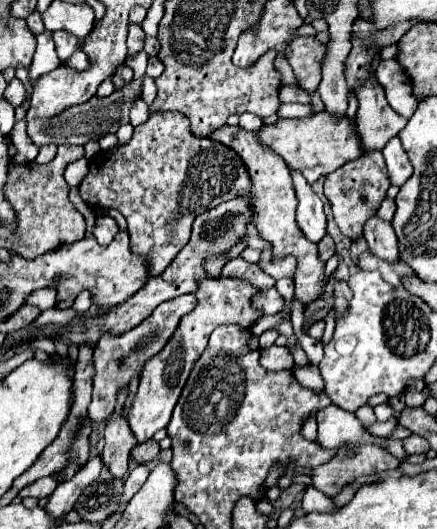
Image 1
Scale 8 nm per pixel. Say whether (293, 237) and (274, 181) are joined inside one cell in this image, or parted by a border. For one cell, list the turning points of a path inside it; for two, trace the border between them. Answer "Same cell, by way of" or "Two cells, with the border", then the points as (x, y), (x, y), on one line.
Same cell, by way of (274, 213)

